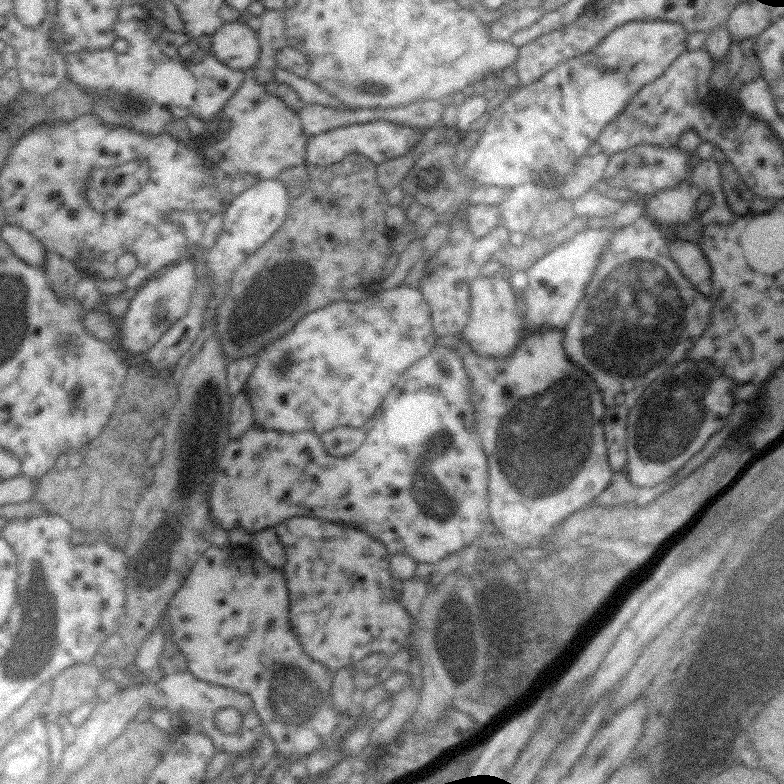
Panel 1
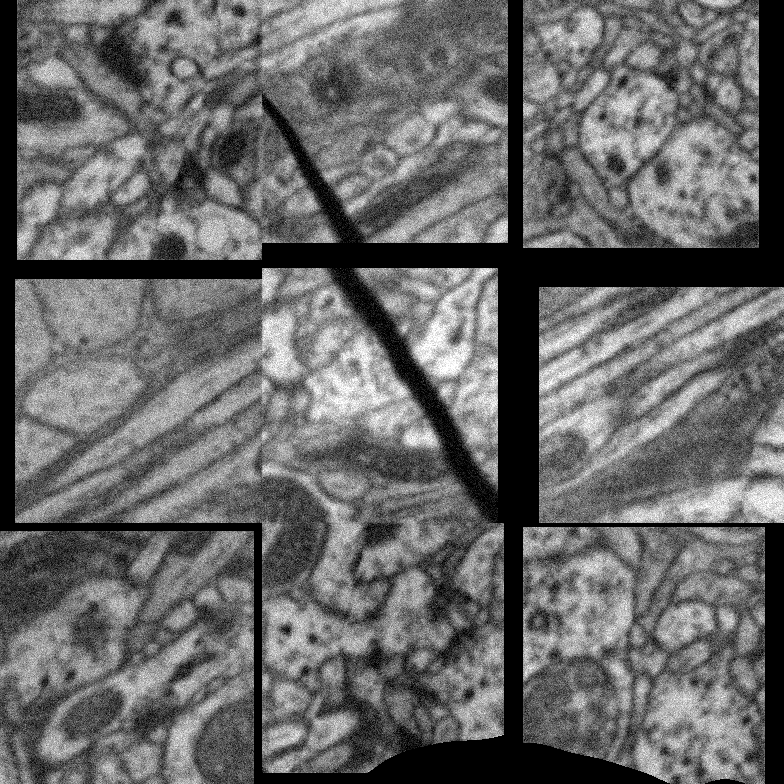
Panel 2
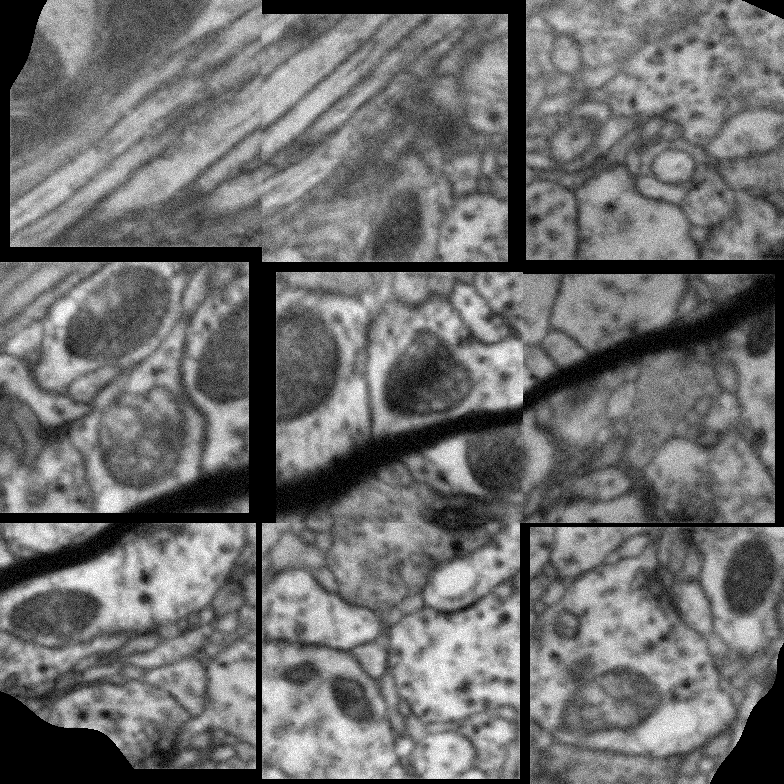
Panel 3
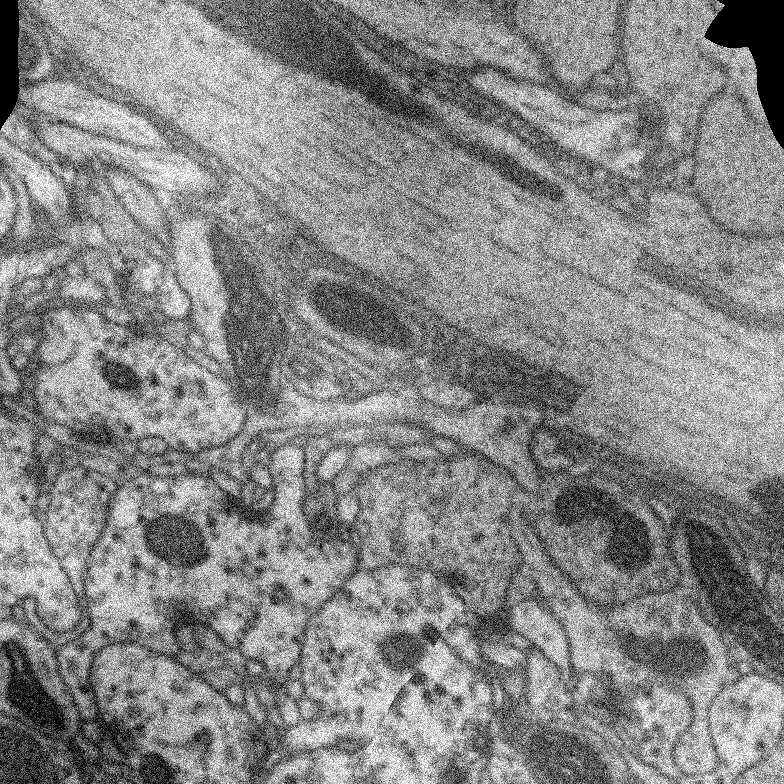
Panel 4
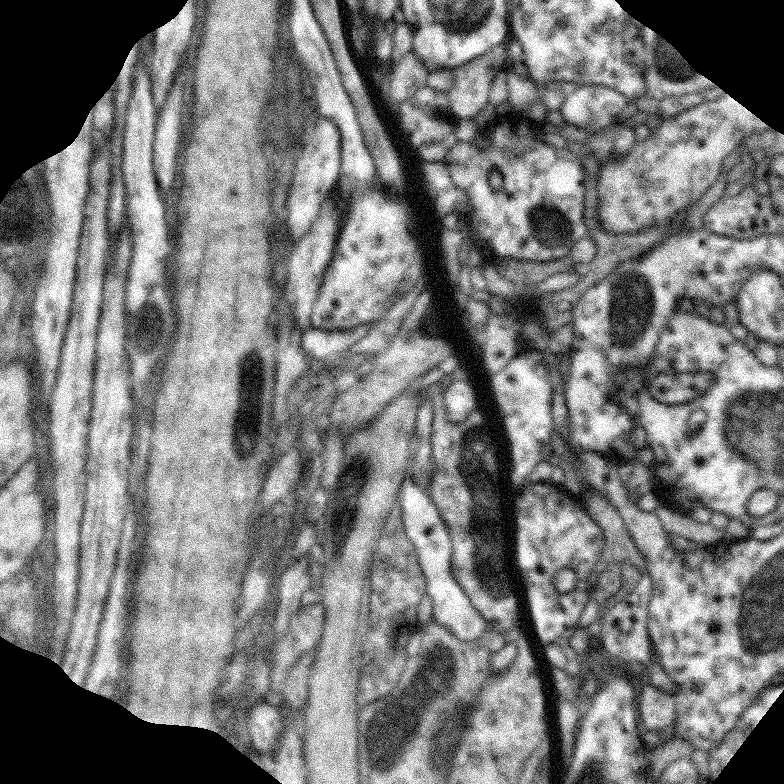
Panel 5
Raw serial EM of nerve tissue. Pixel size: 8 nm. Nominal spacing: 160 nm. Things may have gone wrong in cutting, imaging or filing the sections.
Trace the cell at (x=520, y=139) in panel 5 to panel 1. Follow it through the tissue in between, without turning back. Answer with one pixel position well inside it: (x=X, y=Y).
(x=378, y=140)

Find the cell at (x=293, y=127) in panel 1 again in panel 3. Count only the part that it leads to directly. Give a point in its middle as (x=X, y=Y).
(x=650, y=686)

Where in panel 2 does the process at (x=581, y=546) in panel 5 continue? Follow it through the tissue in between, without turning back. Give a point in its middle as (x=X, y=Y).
(x=302, y=635)

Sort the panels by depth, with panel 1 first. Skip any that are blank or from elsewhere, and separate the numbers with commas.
1, 3, 2, 5, 4

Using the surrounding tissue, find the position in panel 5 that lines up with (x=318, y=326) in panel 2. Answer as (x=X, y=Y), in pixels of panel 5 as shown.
(x=373, y=770)

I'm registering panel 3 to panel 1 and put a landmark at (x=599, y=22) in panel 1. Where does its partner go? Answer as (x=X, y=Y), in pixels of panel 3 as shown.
(x=65, y=643)

